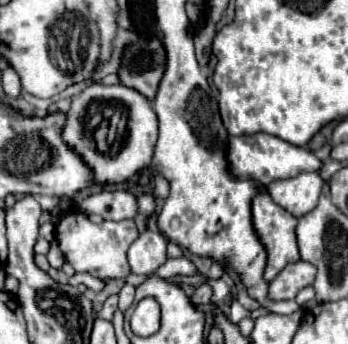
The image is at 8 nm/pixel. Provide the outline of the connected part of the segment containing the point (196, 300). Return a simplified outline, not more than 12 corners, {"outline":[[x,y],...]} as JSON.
{"outline":[[209,282],[197,286],[191,302],[195,306],[211,302],[213,288]]}

